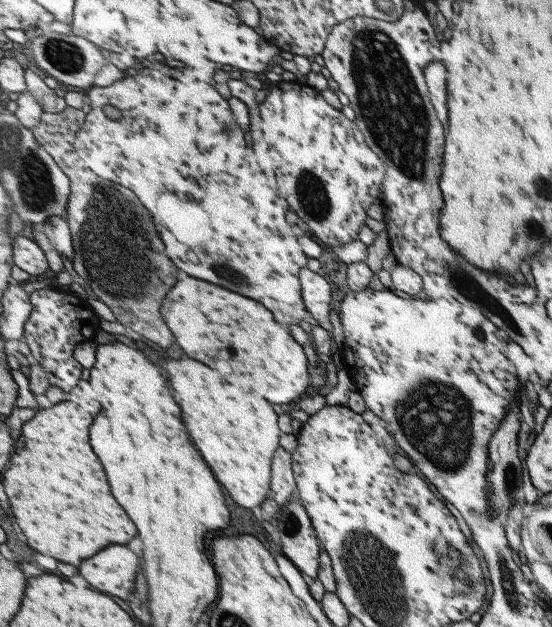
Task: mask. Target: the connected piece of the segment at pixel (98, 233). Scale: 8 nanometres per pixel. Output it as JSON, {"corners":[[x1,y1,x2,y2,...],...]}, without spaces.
{"corners":[[69,106,59,113,46,111,41,125,33,129,35,136,47,148,47,151,54,155,58,164,72,179,69,221,73,228,76,247,74,267,76,272,89,283,94,293,113,309,119,321,129,328,136,329,147,339,163,343,163,347,171,347,173,343,179,343,179,339,177,339,177,335,167,331,169,327,167,327,167,317,163,313,163,301,173,291,173,287,179,283,177,275,181,269,167,255,167,245,161,239,161,233,159,233,149,209,135,195,135,191,119,185,116,181,99,177,90,168,83,169,82,162,77,160,75,141,86,123,87,113,83,109]]}

